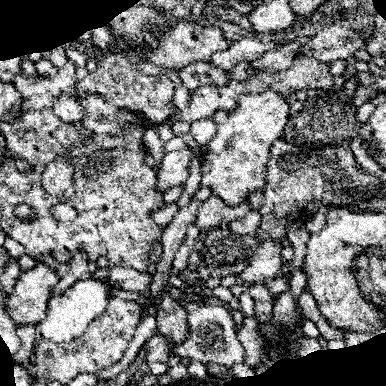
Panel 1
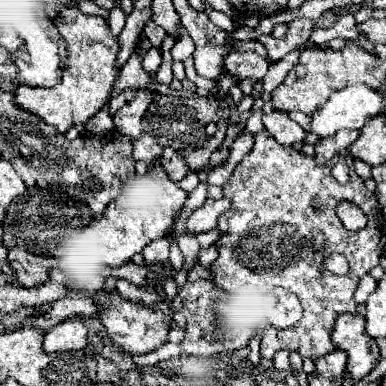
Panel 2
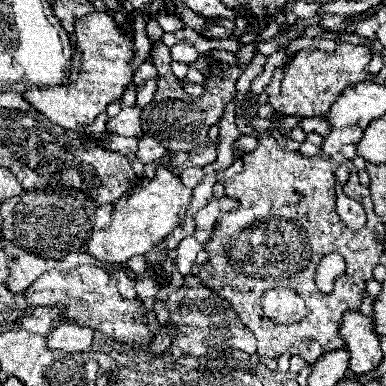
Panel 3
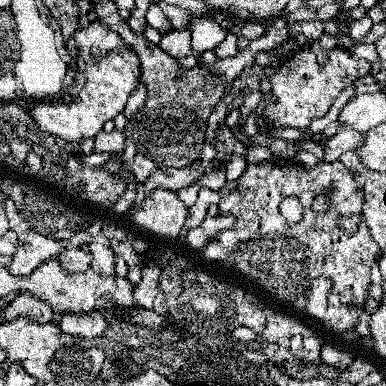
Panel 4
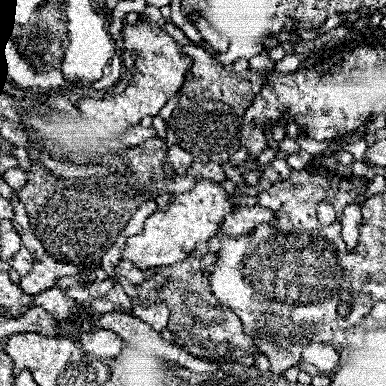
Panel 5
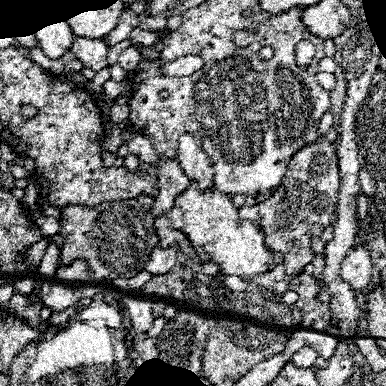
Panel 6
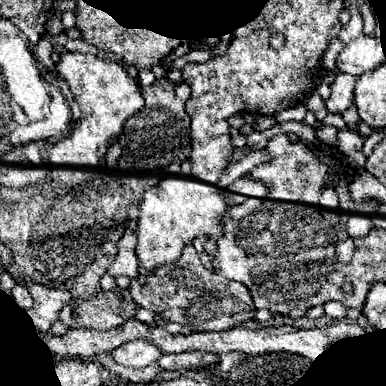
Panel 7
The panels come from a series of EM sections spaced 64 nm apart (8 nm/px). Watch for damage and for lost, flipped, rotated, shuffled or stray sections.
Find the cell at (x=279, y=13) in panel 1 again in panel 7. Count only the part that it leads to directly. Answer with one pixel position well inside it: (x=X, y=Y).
(x=137, y=355)

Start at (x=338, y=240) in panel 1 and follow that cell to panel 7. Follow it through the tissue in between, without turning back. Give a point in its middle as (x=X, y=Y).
(x=107, y=96)

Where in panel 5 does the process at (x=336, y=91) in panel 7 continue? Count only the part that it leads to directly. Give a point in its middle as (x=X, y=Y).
(x=385, y=154)

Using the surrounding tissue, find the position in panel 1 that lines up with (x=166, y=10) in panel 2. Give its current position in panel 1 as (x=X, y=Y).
(x=267, y=358)

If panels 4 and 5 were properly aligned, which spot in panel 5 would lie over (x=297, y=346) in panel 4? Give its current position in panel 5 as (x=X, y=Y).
(x=302, y=384)

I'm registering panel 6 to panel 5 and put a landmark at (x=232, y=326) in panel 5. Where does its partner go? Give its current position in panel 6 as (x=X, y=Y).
(x=304, y=155)

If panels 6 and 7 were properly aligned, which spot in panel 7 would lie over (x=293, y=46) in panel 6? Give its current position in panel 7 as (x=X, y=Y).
(x=350, y=278)

